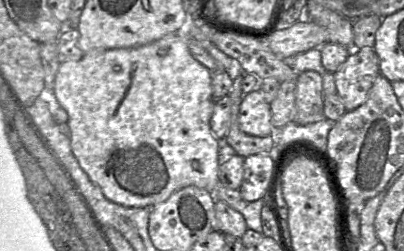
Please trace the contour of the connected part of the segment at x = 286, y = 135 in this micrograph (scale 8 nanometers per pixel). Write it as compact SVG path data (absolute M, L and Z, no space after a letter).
M324 118L315 123L300 125L294 122L291 122L283 127L273 127L270 137L274 141L274 147L271 152L267 153L273 159L275 158L279 163L283 160L285 155L294 147L299 145L310 145L313 146L322 152L327 153L327 138L330 130L334 126L336 121L329 120Z

